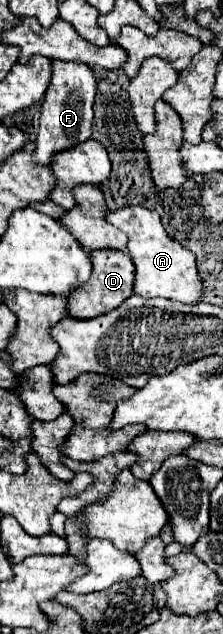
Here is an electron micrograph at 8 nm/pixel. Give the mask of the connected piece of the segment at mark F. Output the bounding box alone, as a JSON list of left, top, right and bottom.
[34,61,96,167]

